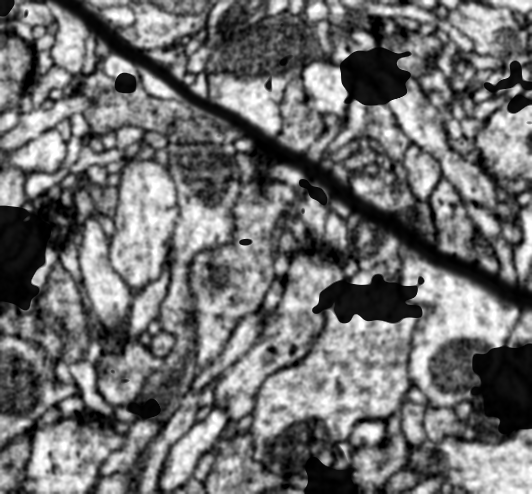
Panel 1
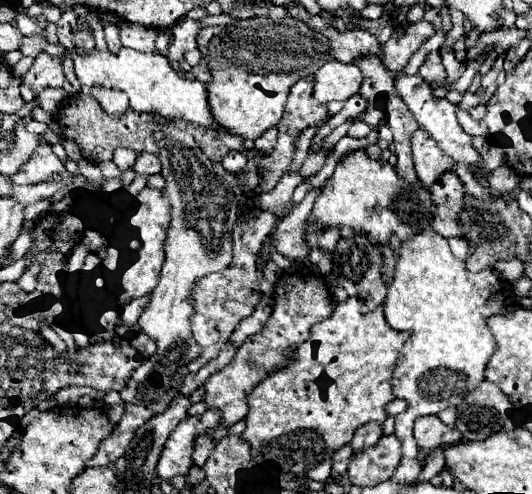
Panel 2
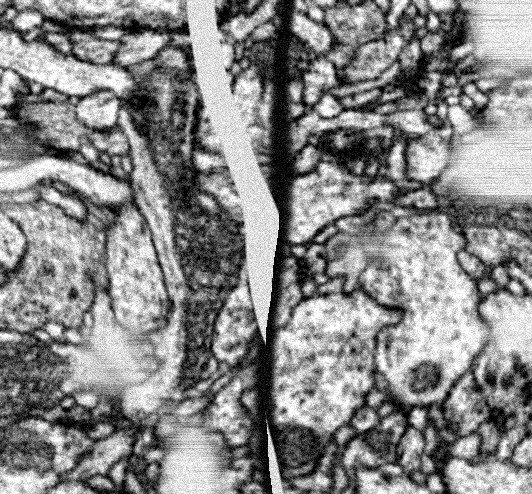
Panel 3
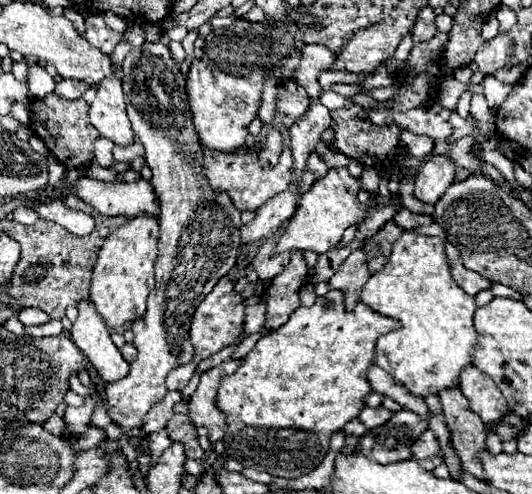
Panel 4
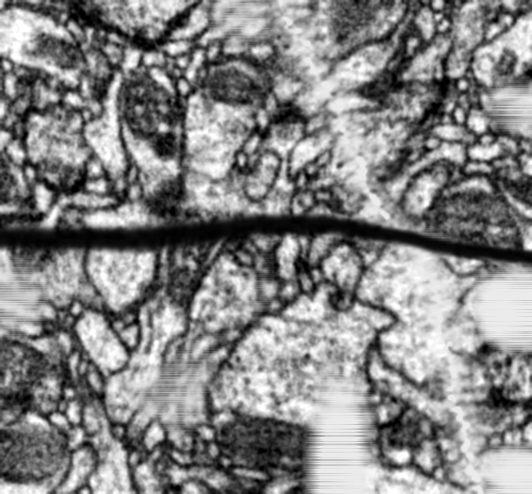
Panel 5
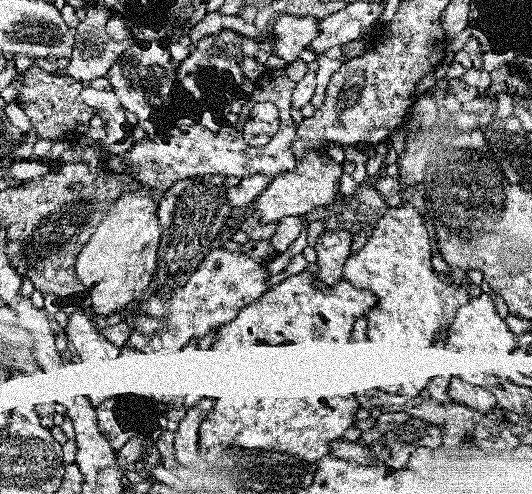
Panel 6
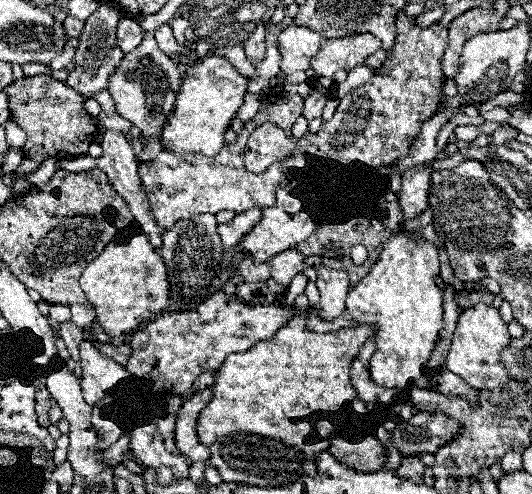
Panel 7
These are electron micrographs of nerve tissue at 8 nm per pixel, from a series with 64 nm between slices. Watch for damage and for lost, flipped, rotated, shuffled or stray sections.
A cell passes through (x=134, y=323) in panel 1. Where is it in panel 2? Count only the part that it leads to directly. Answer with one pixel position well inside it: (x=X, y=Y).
(x=130, y=314)

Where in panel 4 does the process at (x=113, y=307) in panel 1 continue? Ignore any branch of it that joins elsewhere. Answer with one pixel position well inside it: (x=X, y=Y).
(x=90, y=333)

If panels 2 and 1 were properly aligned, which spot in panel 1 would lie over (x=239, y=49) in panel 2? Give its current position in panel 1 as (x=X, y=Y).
(x=231, y=63)

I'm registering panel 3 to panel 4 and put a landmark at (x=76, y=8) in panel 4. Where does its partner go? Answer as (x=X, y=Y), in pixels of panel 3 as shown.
(x=55, y=27)

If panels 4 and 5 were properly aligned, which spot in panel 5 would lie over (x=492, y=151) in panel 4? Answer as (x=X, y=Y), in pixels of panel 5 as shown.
(x=492, y=154)

